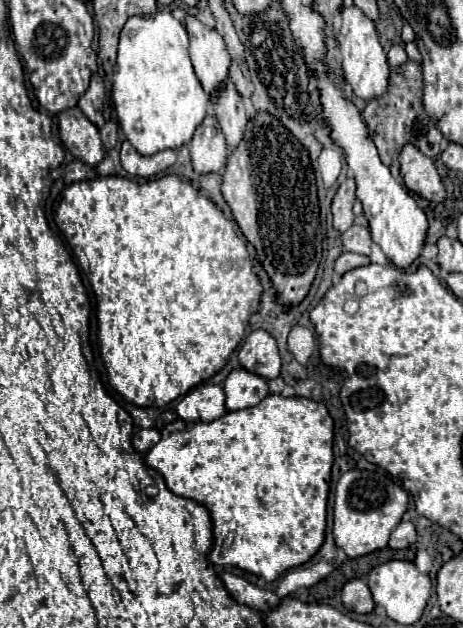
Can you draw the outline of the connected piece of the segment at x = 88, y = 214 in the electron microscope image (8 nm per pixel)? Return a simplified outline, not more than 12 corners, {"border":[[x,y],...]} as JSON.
{"border":[[177,175],[97,177],[55,223],[109,385],[163,407],[239,345],[261,283]]}

